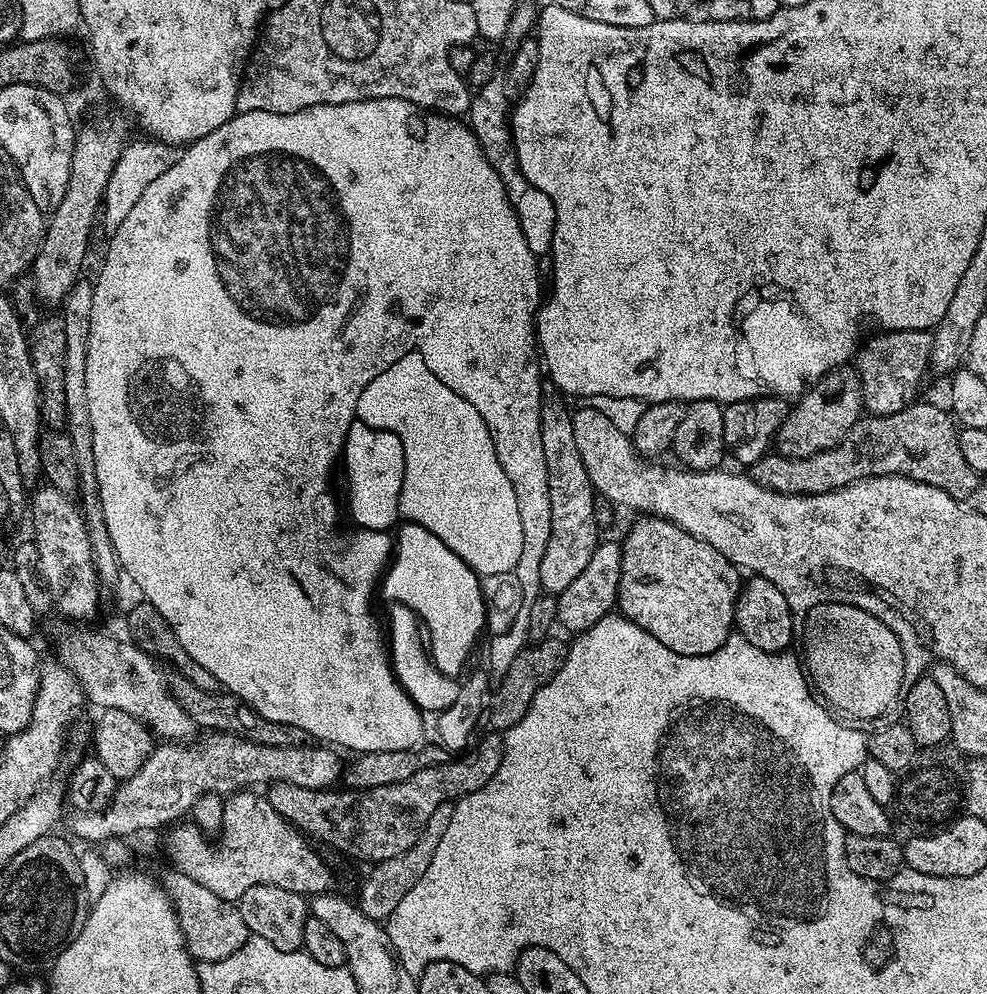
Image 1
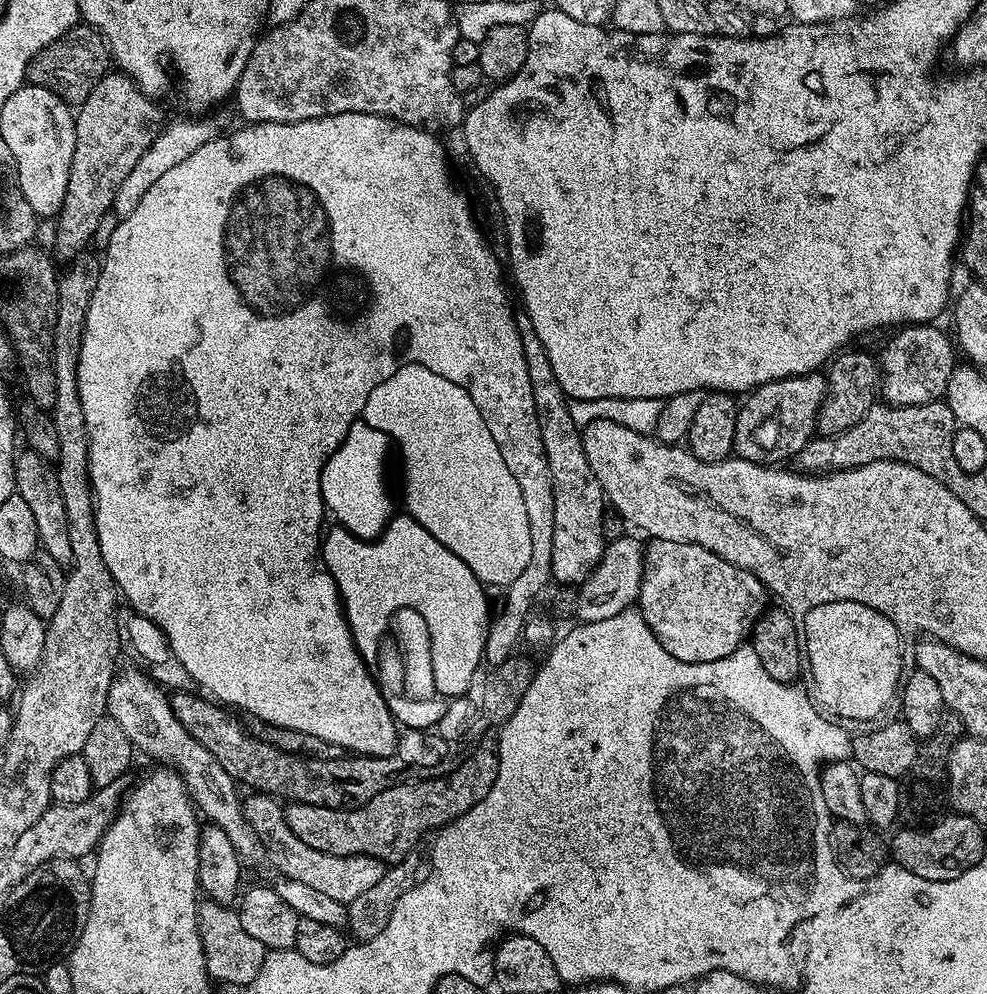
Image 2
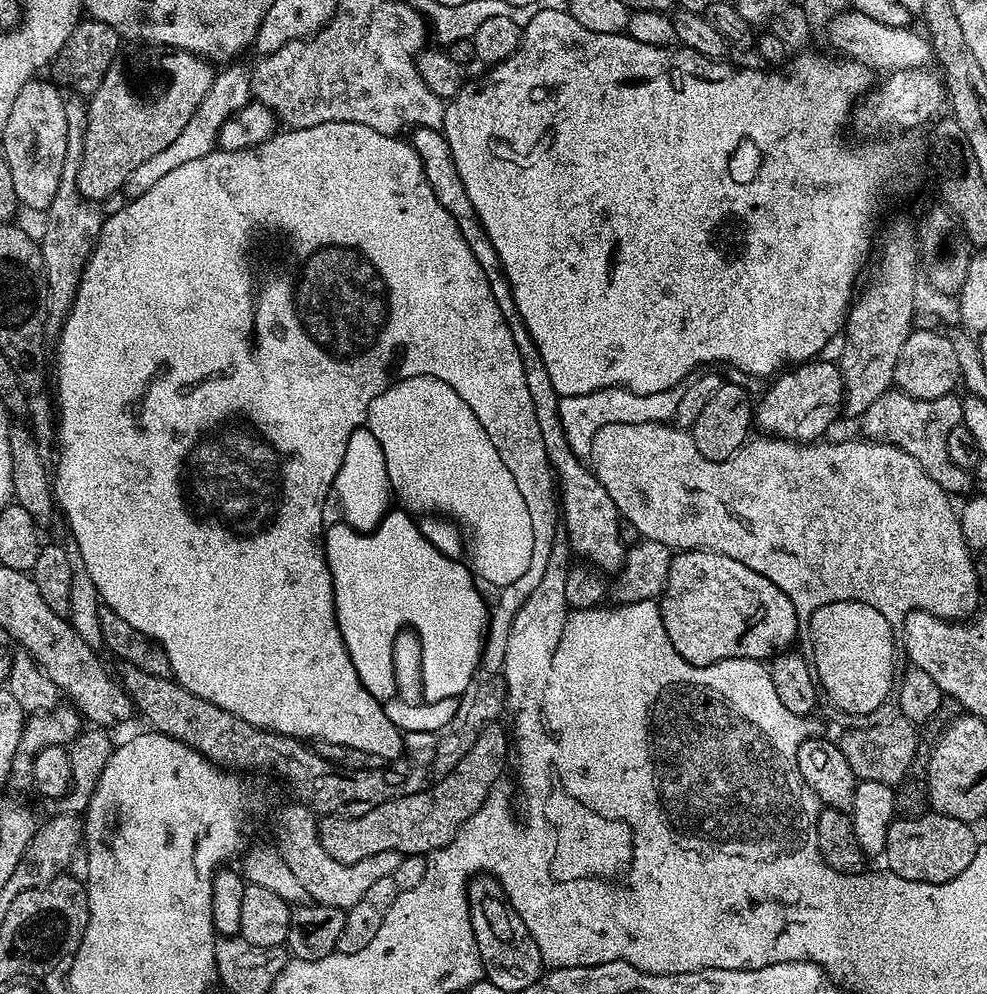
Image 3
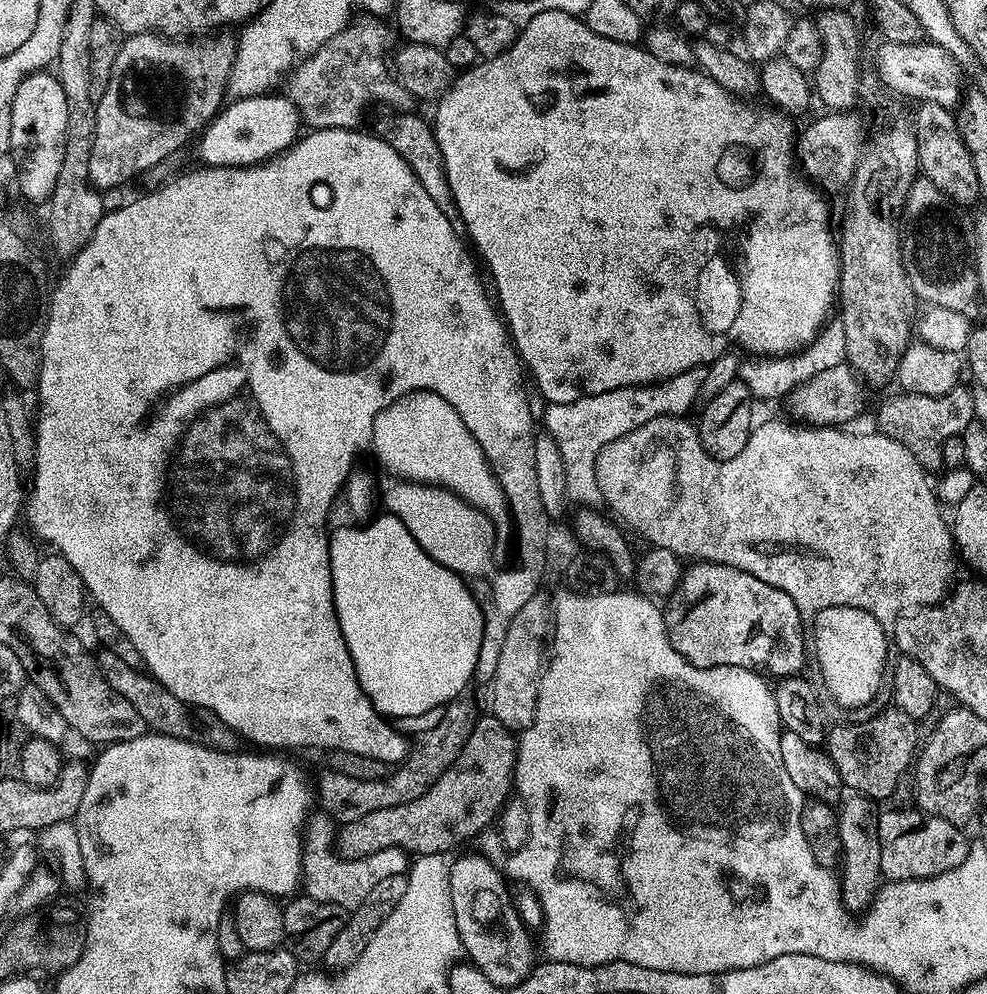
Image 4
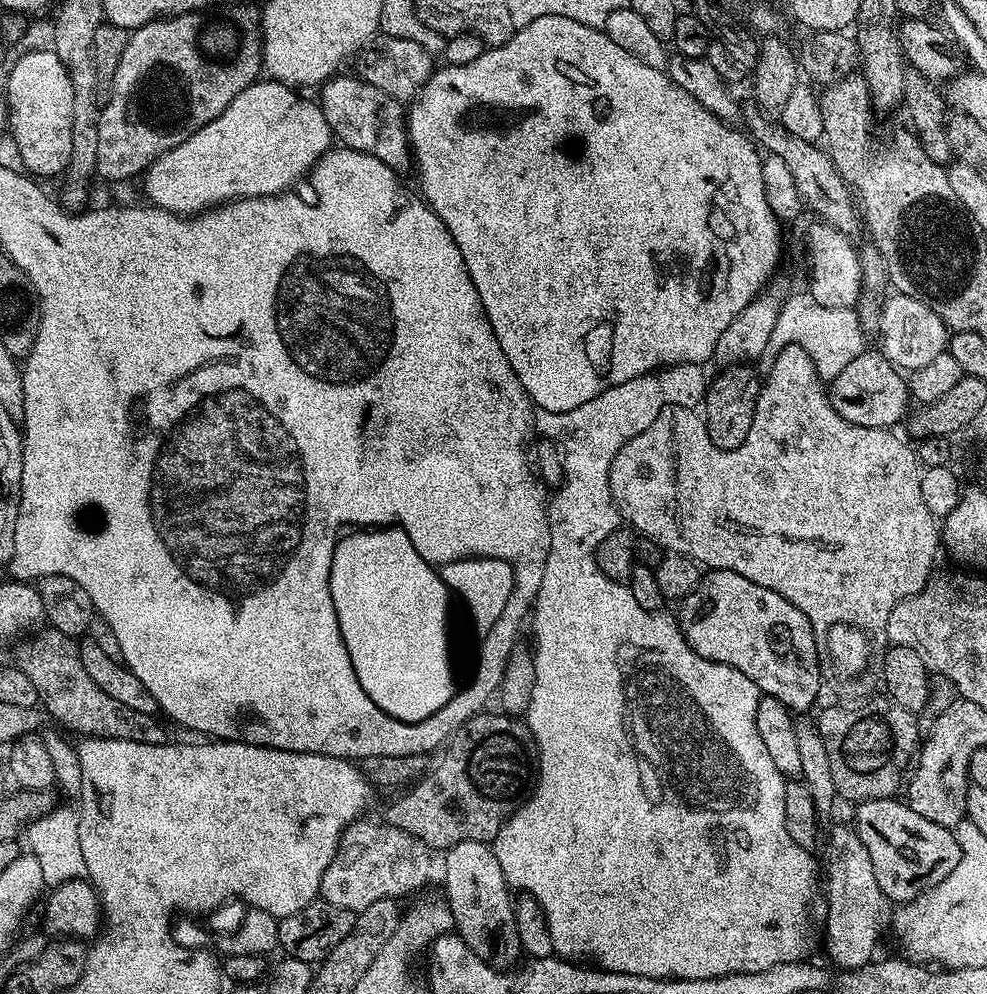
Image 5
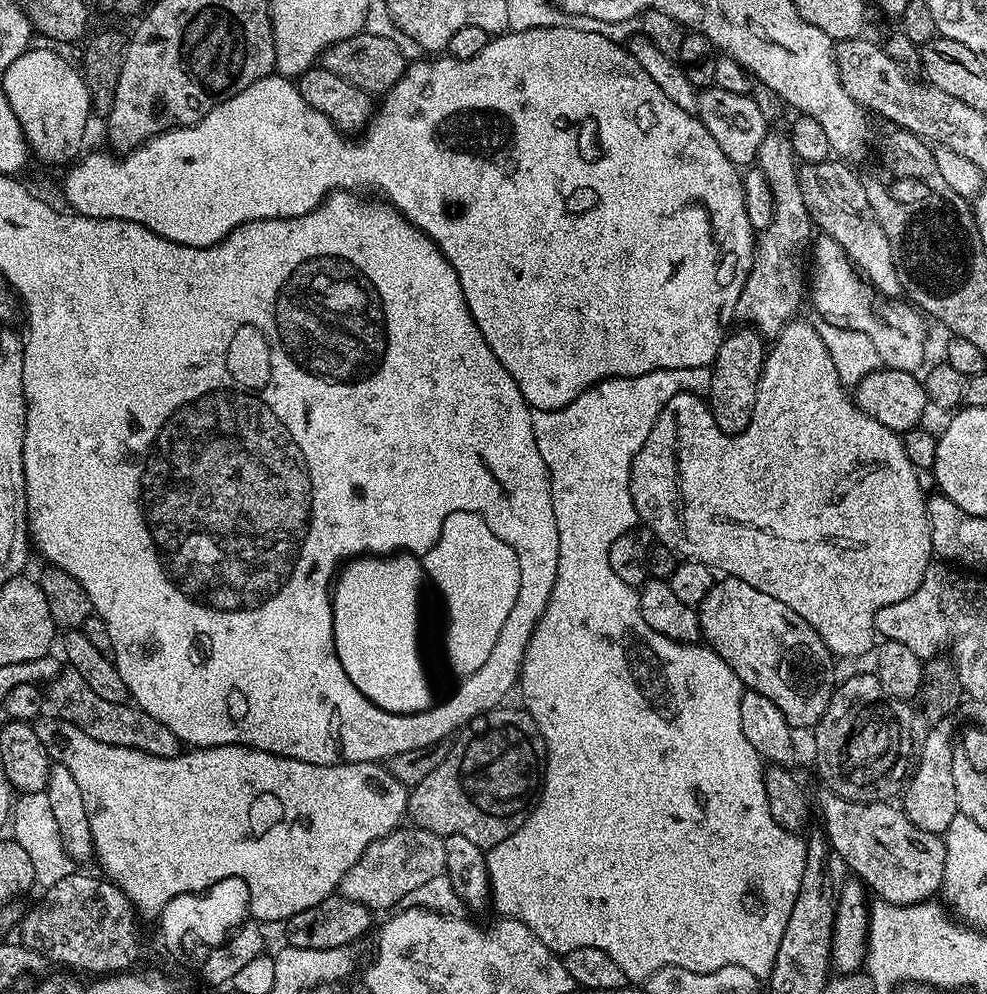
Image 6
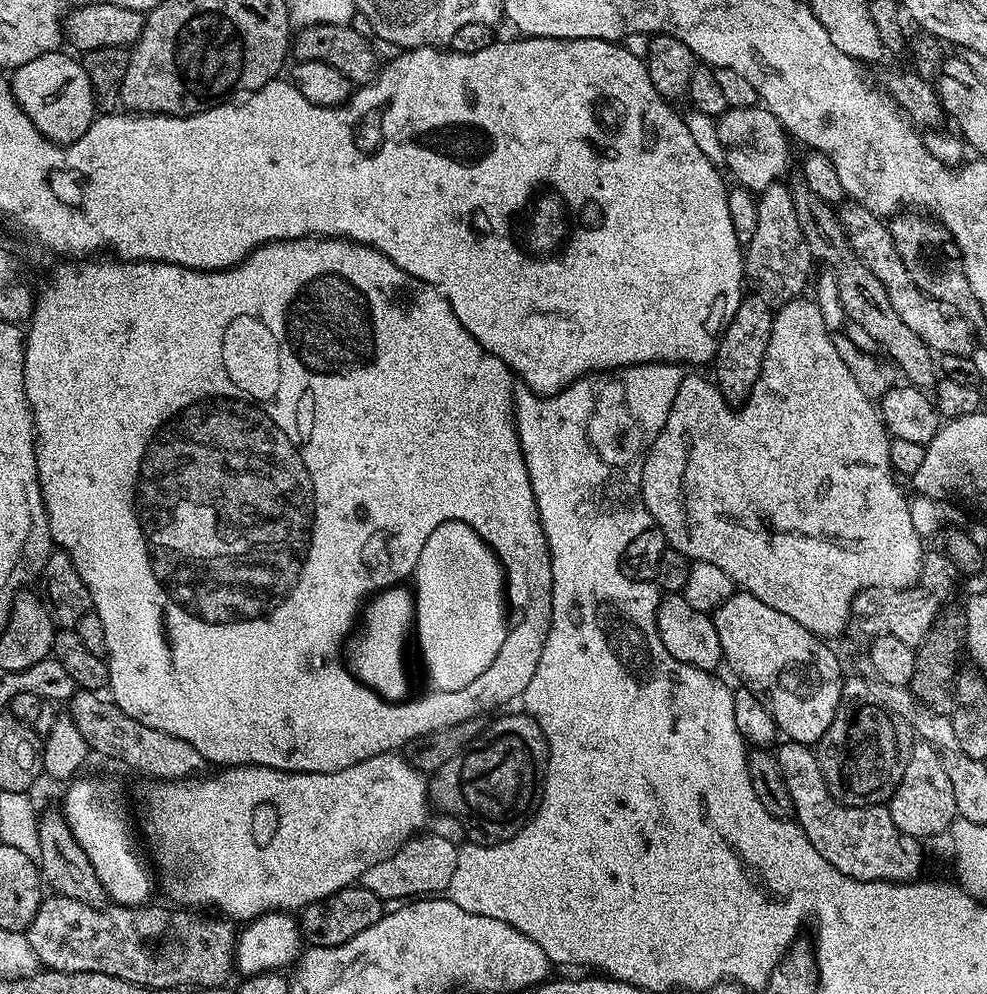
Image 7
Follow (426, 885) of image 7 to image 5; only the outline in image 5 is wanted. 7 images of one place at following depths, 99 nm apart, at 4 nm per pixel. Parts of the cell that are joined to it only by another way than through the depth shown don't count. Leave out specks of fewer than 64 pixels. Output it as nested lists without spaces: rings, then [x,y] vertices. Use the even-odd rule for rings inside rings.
[[[361,818],[340,835],[336,856],[326,866],[326,874],[322,874],[319,899],[354,913],[374,906],[379,900],[396,900],[427,882],[432,872],[432,856],[428,847],[406,834],[406,830],[398,830],[387,822],[371,824],[368,818]]]

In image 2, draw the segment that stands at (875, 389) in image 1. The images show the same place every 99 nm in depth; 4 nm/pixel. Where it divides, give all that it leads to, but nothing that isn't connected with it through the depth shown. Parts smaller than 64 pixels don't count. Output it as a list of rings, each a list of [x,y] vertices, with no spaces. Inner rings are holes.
[[[931,323],[913,324],[899,329],[900,332],[881,352],[878,352],[880,382],[878,392],[889,404],[918,406],[941,399],[947,390],[952,369],[958,358],[952,353],[953,341],[940,328]]]

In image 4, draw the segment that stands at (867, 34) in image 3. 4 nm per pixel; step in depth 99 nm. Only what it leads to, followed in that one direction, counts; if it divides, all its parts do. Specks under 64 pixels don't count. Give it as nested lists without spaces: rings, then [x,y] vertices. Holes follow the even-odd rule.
[[[931,42],[919,44],[883,43],[880,50],[880,78],[897,97],[909,96],[913,102],[929,100],[940,106],[955,109],[961,103],[960,80],[962,73],[958,62],[942,50],[942,46]]]

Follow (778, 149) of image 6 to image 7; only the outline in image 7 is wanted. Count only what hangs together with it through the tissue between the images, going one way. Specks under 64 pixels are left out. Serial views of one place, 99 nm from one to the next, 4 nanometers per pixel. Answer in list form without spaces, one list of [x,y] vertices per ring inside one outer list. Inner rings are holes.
[[[777,182],[764,189],[759,193],[756,205],[758,230],[754,230],[754,238],[750,238],[746,246],[744,275],[751,283],[752,280],[756,283],[755,291],[765,300],[777,305],[787,304],[789,300],[797,299],[808,284],[808,275],[814,267],[812,251],[798,224],[787,183]]]

